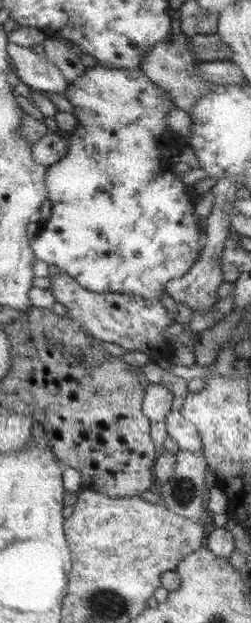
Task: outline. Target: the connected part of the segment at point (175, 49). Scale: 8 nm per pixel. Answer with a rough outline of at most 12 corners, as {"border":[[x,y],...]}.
{"border":[[171,32],[138,68],[188,114],[215,87],[186,36]]}

